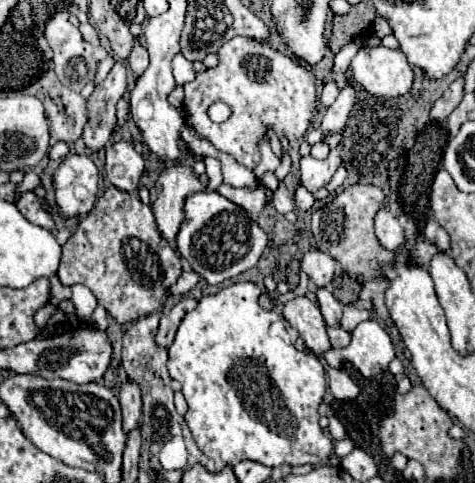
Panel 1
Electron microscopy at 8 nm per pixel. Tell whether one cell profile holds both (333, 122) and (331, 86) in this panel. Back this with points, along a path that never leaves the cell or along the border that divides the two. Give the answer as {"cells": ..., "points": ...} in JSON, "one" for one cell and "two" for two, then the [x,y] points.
{"cells":"two","points":[[328,107],[331,107],[333,105],[333,102],[335,102],[337,96],[339,96],[339,94],[341,93],[341,86]]}

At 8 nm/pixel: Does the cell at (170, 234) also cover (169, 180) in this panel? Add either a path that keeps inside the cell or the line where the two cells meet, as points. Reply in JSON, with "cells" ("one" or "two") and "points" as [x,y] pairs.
{"cells":"one","points":[[167,207]]}

